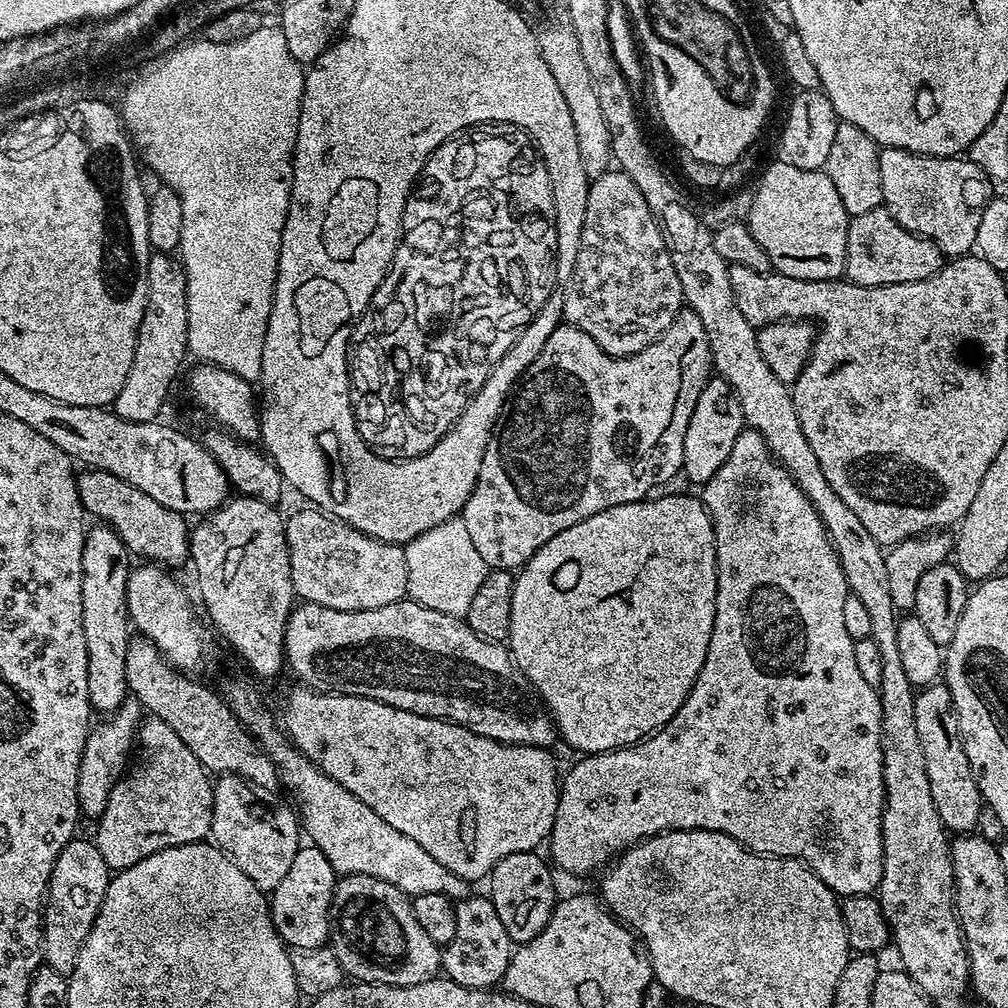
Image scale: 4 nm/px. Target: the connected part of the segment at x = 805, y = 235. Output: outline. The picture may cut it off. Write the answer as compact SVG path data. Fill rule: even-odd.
M777 162L761 174L760 185L755 185L746 223L752 237L762 250L766 250L775 271L803 280L839 280L845 275L849 219L846 206L842 206L842 198L838 198L838 190L834 190L834 182L830 182L827 171L802 170L793 164Z

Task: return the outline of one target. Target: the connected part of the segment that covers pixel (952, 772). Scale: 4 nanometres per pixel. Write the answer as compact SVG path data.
M947 683L929 684L916 692L914 722L922 742L922 754L926 754L926 778L930 778L930 794L934 797L934 806L938 806L938 818L942 818L949 833L971 833L977 827L982 801L978 782L966 758L958 714Z

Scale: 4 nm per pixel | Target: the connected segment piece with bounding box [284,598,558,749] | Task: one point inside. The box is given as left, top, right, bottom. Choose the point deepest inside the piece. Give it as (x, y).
(403, 654)

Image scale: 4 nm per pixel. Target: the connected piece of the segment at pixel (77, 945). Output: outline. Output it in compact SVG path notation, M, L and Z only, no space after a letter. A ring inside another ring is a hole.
M74 838L58 854L52 877L48 883L48 895L44 906L42 927L44 930L43 963L58 970L65 978L71 976L74 966L78 966L78 954L94 918L106 898L110 869L102 858L98 846L91 840Z

